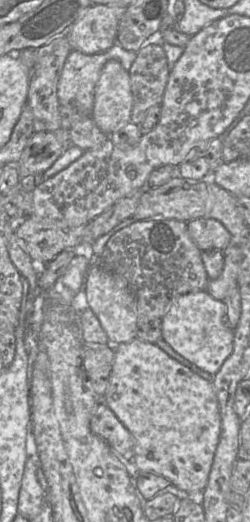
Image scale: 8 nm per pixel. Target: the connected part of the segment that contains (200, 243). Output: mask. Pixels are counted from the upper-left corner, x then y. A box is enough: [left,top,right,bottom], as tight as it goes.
[187,218,232,251]

